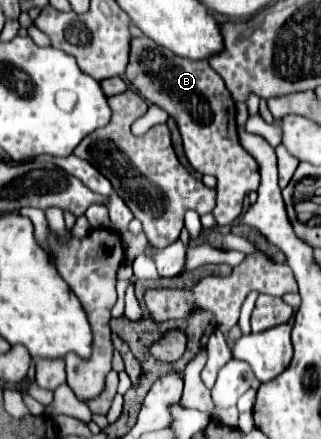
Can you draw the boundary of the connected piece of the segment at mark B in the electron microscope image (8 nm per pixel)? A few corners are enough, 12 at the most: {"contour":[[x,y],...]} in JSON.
{"contour":[[131,38],[125,78],[217,178],[216,225],[259,188],[233,98],[207,60]]}

